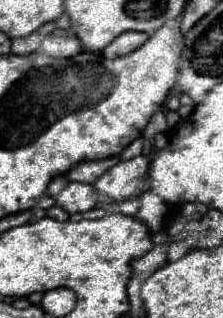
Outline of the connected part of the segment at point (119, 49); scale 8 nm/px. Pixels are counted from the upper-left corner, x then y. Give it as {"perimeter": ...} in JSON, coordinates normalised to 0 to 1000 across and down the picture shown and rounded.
{"perimeter":[[[552,101],[462,157],[462,170],[471,170],[471,182],[525,182],[525,176],[596,164],[650,126],[659,126],[650,101]]]}

